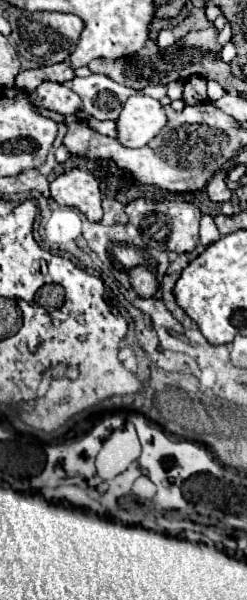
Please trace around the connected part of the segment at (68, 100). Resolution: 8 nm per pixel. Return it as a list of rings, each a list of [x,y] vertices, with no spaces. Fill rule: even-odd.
[[[44,81],[36,91],[36,101],[40,107],[48,111],[56,111],[62,115],[76,115],[82,109],[82,99],[66,85]]]

